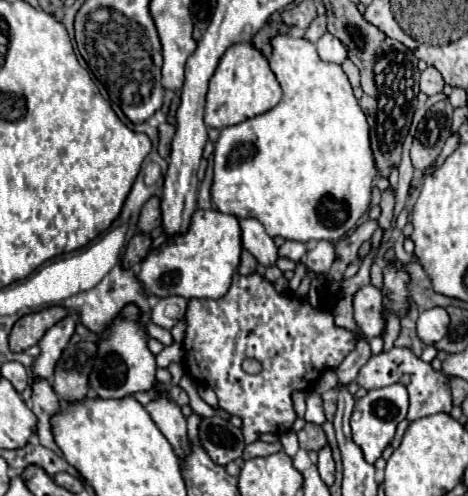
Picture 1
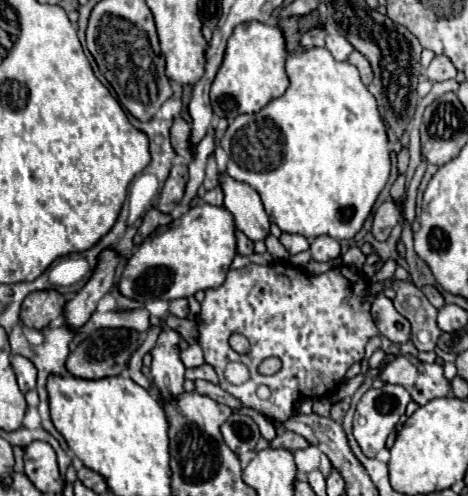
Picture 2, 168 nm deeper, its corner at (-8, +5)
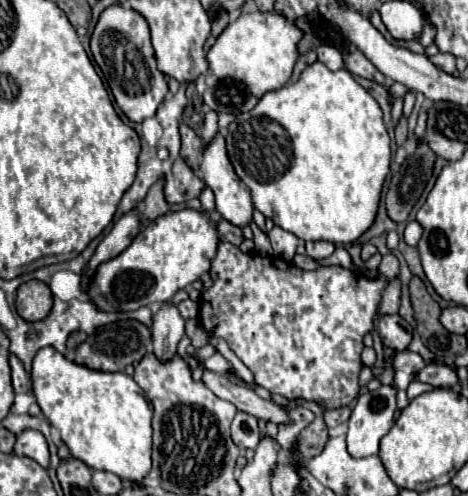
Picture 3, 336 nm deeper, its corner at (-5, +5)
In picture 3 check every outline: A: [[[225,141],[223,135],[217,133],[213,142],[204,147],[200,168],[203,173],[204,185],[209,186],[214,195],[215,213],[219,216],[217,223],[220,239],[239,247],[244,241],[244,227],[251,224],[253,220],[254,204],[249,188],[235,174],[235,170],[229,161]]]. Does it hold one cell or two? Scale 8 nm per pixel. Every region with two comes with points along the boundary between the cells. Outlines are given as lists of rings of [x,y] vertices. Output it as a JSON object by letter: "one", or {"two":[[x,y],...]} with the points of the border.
{"A":{"two":[[219,217],[223,217],[242,230]]}}

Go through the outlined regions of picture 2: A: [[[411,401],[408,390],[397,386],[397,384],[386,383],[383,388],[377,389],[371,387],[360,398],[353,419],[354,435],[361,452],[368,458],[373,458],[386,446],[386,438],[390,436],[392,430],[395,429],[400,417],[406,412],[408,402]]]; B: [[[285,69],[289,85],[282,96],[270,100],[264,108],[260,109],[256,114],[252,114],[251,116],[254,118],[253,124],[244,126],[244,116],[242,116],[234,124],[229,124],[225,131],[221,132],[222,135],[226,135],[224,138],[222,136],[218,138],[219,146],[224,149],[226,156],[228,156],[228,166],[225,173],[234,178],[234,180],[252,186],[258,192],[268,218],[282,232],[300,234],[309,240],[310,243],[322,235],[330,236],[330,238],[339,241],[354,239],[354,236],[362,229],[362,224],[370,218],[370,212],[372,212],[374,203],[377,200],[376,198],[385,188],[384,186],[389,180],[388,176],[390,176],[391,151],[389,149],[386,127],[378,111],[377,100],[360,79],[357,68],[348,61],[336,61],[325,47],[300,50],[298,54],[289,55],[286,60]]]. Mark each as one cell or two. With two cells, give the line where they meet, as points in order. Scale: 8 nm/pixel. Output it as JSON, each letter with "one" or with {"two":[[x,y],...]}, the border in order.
{"A":"one","B":"one"}

